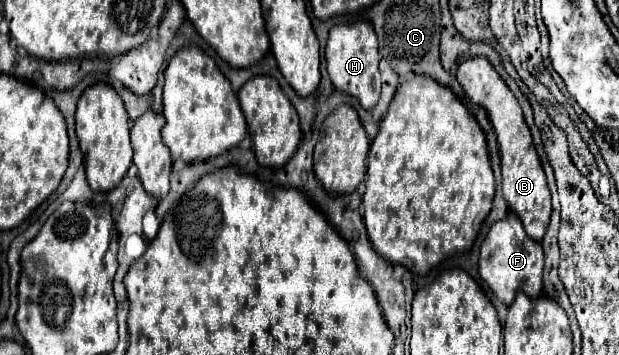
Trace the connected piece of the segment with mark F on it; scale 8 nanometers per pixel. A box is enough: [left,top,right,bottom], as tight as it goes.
[480,212,544,304]

